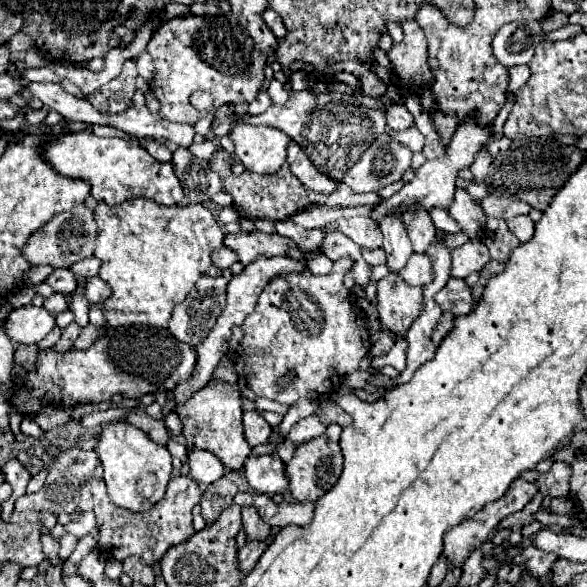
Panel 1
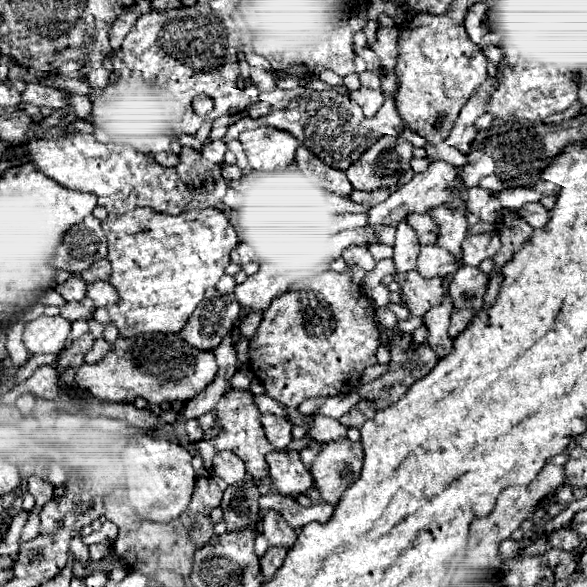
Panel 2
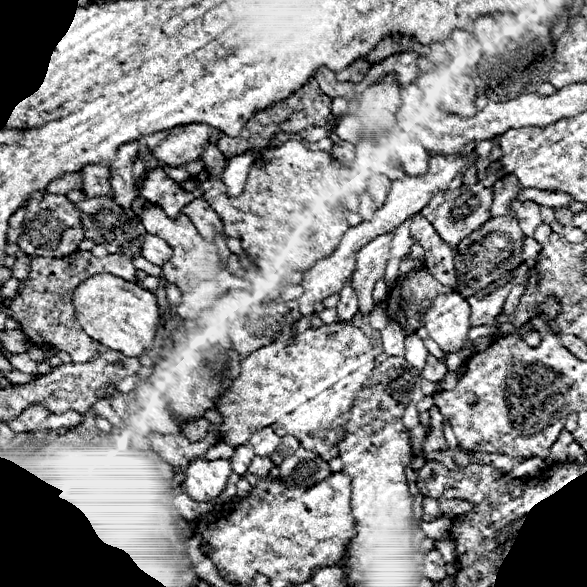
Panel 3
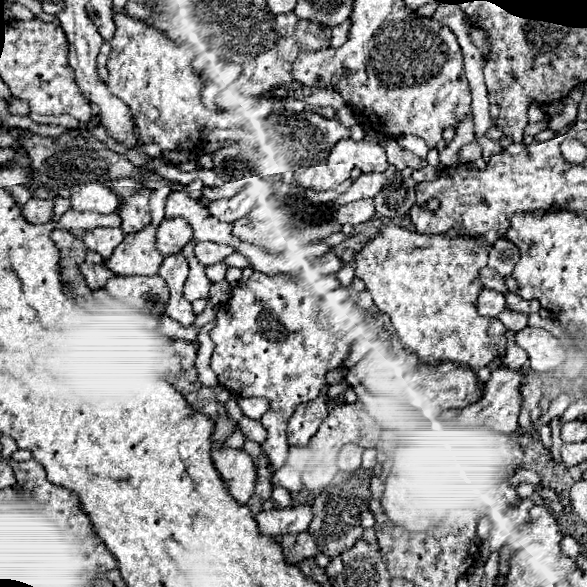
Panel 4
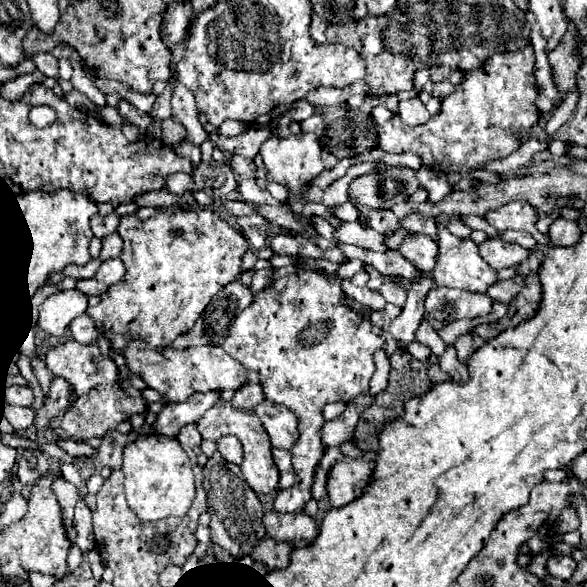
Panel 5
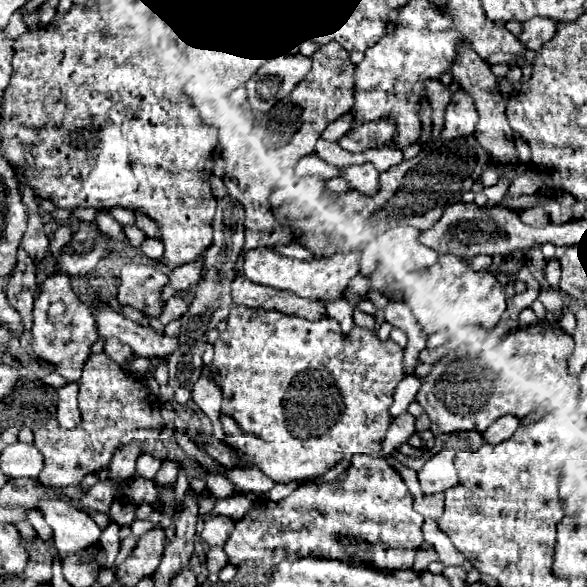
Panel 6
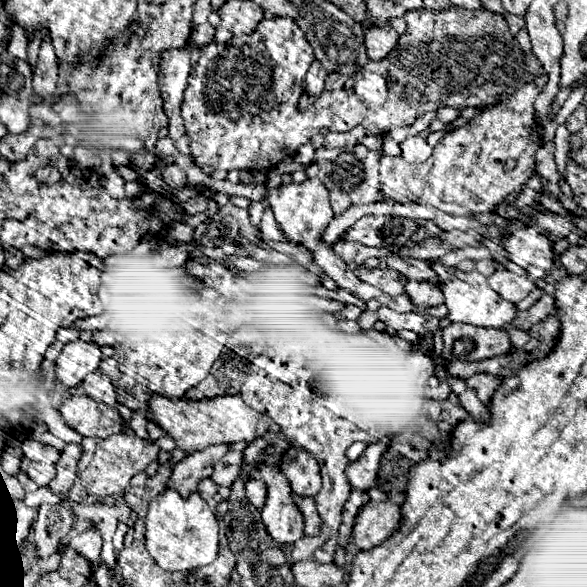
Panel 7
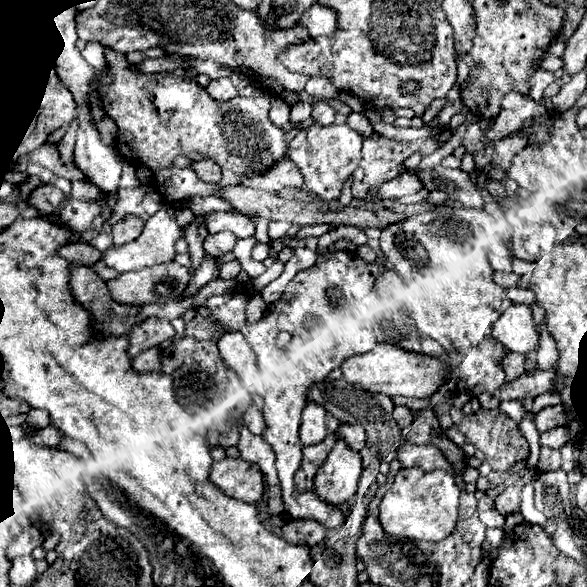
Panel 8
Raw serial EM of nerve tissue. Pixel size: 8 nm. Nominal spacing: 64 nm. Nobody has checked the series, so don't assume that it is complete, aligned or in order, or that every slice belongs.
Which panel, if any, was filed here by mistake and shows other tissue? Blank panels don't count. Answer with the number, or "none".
6

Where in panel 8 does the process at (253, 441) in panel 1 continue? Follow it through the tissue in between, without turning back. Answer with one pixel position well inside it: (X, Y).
(315, 424)

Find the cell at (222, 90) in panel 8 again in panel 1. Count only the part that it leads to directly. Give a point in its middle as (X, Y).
(399, 118)

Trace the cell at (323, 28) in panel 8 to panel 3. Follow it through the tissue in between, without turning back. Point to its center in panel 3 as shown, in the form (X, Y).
(576, 345)

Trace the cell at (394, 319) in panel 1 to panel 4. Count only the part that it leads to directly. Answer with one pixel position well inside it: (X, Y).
(139, 293)

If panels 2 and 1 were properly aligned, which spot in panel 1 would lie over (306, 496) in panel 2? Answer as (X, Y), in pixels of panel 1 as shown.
(284, 498)

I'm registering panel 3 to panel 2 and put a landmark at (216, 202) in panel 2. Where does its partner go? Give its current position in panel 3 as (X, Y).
(382, 357)

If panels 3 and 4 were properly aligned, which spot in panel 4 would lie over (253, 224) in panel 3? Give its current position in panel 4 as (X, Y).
(298, 377)

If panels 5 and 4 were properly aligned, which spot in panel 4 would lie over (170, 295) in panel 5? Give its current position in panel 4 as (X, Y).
(431, 319)

